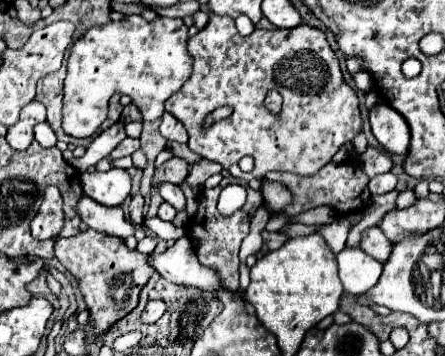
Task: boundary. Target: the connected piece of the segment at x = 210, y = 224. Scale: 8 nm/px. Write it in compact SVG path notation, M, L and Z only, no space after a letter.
M240 181L240 185L244 185L248 189L248 201L242 209L238 209L234 215L226 217L226 215L220 215L218 209L216 209L216 189L202 189L200 197L198 197L198 211L196 211L196 217L190 219L188 227L188 235L190 239L194 241L194 247L196 247L196 254L198 260L203 265L215 267L220 273L220 279L222 284L228 290L236 292L239 289L239 267L240 261L238 261L238 251L240 251L240 245L244 241L244 237L248 235L250 231L250 219L252 219L252 213L256 213L262 205L264 205L264 199L262 199L262 193L248 187L246 181Z

